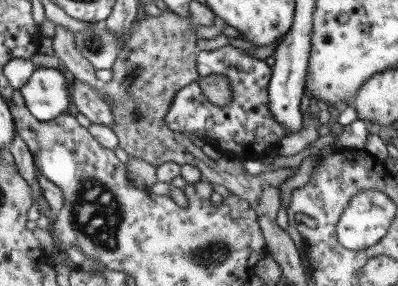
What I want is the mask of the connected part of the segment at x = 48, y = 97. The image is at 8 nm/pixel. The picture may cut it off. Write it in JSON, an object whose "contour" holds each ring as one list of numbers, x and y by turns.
{"contour":[[61,66,56,69,38,67,33,77,20,91,26,100,26,106,34,114,34,117,37,117,40,121,52,121,66,113,66,109,72,105,70,85,71,76]]}

